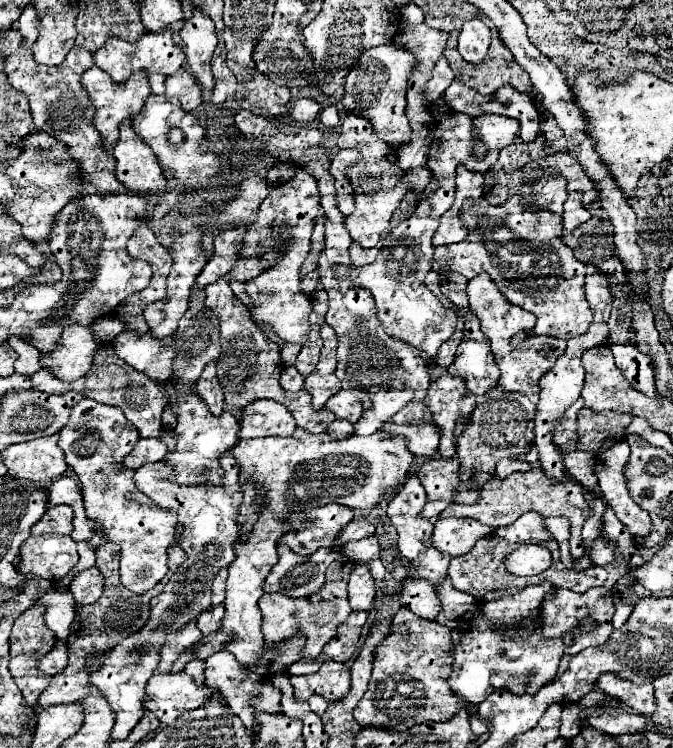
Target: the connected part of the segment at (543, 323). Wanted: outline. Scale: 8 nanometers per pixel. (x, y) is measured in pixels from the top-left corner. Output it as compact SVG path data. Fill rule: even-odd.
M512 196L504 206L492 206L486 198L478 198L476 202L466 202L462 222L468 226L468 238L458 244L438 246L432 268L440 274L460 272L468 280L480 272L488 272L510 304L536 314L534 328L528 334L515 334L511 340L513 346L532 336L570 340L586 332L592 320L592 310L584 296L586 266L562 244L560 216L546 210L530 212L522 206L520 196Z

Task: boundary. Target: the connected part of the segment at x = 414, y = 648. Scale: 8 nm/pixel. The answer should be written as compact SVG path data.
M400 608L392 618L390 636L386 636L386 640L374 652L368 690L354 710L356 722L360 726L406 732L414 724L446 722L454 718L466 706L466 702L448 686L450 672L450 628L424 620L408 608Z

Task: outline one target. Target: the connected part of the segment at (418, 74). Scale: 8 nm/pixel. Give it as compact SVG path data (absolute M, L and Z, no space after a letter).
M418 24L412 28L404 28L394 42L406 50L410 50L416 58L414 72L408 80L408 104L410 104L410 118L414 120L432 120L428 108L424 106L424 86L432 76L434 64L446 48L448 34L442 30L428 28L426 24Z

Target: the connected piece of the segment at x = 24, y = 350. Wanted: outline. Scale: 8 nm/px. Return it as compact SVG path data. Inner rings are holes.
M11 336L8 340L10 346L18 352L18 360L16 360L16 372L20 374L26 374L26 376L32 376L32 372L40 370L40 352L26 344L24 340L20 340L15 336Z

